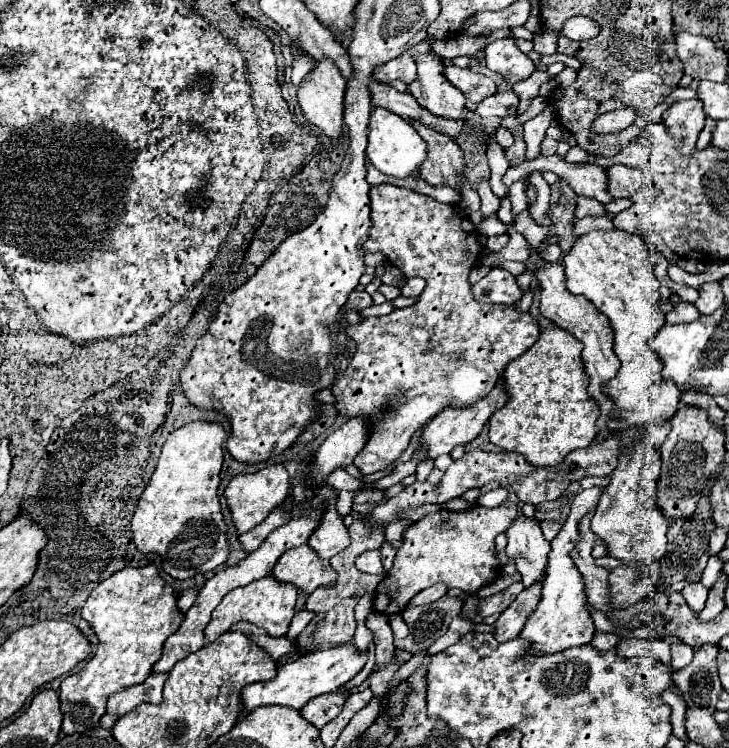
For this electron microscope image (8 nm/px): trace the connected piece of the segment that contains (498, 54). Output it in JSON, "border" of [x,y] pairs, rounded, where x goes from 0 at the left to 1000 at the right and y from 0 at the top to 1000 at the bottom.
{"border":[[[702,49],[675,55],[665,66],[665,71],[668,90],[691,100],[700,111],[724,106],[735,92],[733,82],[708,63],[708,55]]]}

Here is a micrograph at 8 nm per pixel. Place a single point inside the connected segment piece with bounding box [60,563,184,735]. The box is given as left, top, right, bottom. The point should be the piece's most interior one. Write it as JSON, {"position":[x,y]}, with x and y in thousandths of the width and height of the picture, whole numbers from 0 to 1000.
{"position":[182,820]}

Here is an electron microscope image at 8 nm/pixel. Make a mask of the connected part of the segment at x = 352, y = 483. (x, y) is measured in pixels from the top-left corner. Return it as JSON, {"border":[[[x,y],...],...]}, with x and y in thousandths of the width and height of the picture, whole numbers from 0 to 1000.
{"border":[[[475,624],[458,627],[458,630],[453,632],[453,638],[450,638],[450,646],[453,646],[458,654],[480,654],[480,656],[499,651],[499,643],[486,640],[486,638],[475,630]]]}

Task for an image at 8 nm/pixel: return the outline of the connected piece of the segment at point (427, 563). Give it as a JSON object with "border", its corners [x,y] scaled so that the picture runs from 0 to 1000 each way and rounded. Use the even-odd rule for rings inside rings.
{"border":[[[694,672],[680,680],[656,675],[653,680],[631,686],[598,683],[573,697],[573,702],[562,702],[554,713],[554,729],[546,734],[538,761],[519,782],[513,801],[516,817],[529,822],[549,820],[571,793],[598,779],[609,779],[612,785],[626,785],[647,795],[678,777],[678,771],[686,769],[678,721],[694,710],[705,697],[705,689],[711,689],[711,678],[705,672]]]}

